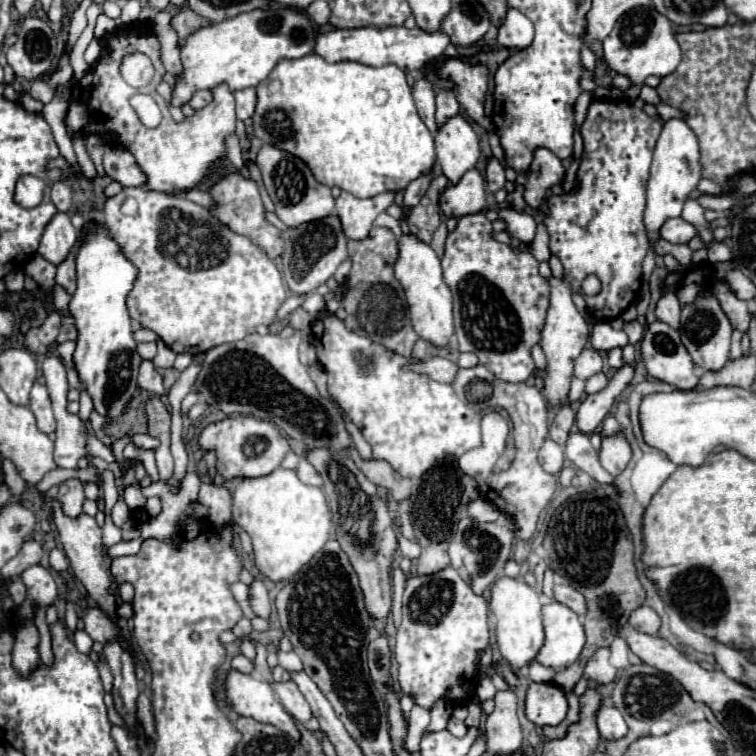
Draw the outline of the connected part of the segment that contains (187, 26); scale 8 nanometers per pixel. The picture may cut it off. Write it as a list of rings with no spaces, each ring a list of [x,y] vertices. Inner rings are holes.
[[[187,6],[171,20],[171,24],[173,24],[173,28],[177,30],[177,34],[179,34],[179,38],[181,38],[181,42],[179,42],[179,46],[185,42],[185,38],[187,38],[187,34],[191,34],[193,30],[197,30],[197,28],[201,28],[201,26],[209,26],[211,22],[207,22],[207,20],[203,20],[201,16],[197,16],[193,10],[189,10]]]

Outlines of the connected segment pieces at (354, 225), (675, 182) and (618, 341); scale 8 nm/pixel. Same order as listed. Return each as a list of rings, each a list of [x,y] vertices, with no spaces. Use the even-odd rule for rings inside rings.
[[[341,192],[335,202],[337,216],[343,224],[343,232],[351,240],[361,240],[369,234],[375,218],[385,212],[395,200],[395,194],[379,194],[375,198],[355,198],[349,192]]]
[[[667,120],[663,124],[663,132],[657,140],[655,152],[653,152],[653,164],[651,164],[651,176],[647,182],[647,208],[645,208],[645,228],[647,228],[647,238],[651,242],[651,250],[655,256],[665,256],[671,254],[675,256],[681,264],[691,264],[691,248],[689,246],[679,246],[671,244],[661,238],[661,226],[673,218],[681,216],[683,204],[689,198],[689,194],[695,190],[697,182],[701,180],[701,164],[699,164],[699,146],[697,138],[691,132],[691,128],[683,120]]]
[[[597,322],[591,330],[589,342],[595,350],[611,350],[617,346],[623,348],[629,340],[627,340],[627,334],[623,330],[613,330],[607,322]]]

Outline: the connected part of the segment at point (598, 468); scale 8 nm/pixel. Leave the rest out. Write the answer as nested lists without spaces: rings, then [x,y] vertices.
[[[571,432],[567,444],[565,444],[565,454],[567,458],[585,474],[589,474],[595,482],[599,484],[609,484],[613,486],[613,476],[607,474],[603,470],[603,466],[599,464],[599,456],[597,452],[591,448],[589,436],[581,434],[581,432]]]

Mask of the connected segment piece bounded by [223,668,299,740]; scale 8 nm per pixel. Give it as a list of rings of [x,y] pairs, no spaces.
[[[231,668],[225,676],[223,690],[227,702],[239,716],[249,716],[257,722],[277,726],[279,730],[299,740],[299,730],[295,728],[293,718],[283,710],[267,682],[257,680],[253,674],[243,674]]]

